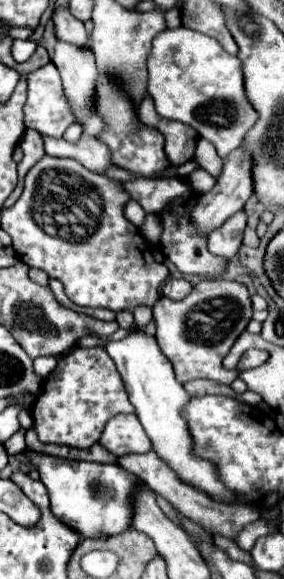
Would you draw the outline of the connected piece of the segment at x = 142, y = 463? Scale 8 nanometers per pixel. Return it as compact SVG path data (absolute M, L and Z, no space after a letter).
M155 449L147 451L147 453L129 453L125 457L119 459L119 465L123 469L127 469L129 473L135 473L139 479L143 479L157 495L165 497L181 515L189 517L191 521L195 521L197 525L205 527L207 531L213 531L213 533L221 533L221 535L227 535L231 539L235 539L237 531L259 519L259 511L255 507L247 507L247 505L241 505L241 503L235 503L235 505L221 505L221 503L215 503L211 501L203 491L195 489L193 485L185 483L183 479L179 479L179 475L175 471L171 471L171 467L155 453Z

